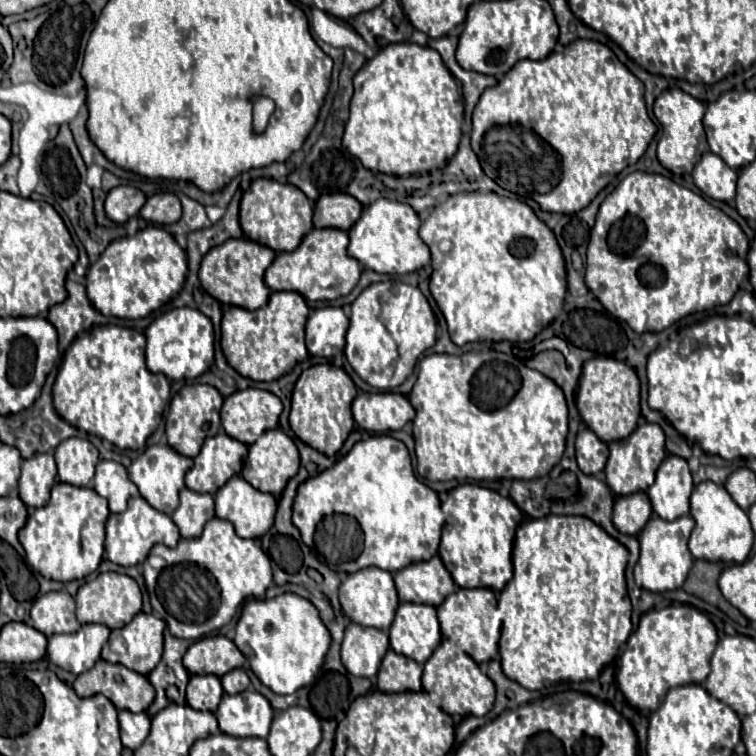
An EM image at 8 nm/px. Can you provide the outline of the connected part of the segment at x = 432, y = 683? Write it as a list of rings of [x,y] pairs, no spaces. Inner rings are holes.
[[[443,639],[441,645],[433,651],[423,667],[423,689],[439,695],[443,709],[449,715],[475,715],[483,717],[495,703],[495,685],[493,681],[479,669],[479,665],[453,641]]]

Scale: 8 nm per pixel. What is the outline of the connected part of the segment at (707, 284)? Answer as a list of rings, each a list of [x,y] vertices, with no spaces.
[[[635,171],[629,173],[619,185],[617,189],[605,197],[605,201],[599,207],[597,213],[597,221],[595,227],[591,229],[591,239],[589,239],[589,247],[587,247],[587,259],[585,259],[585,283],[591,289],[591,293],[603,303],[603,307],[623,319],[633,331],[643,333],[643,331],[663,331],[669,325],[673,325],[675,321],[679,321],[681,317],[689,315],[689,313],[697,313],[703,309],[709,309],[713,305],[725,305],[731,301],[731,297],[735,295],[735,291],[739,289],[741,279],[749,273],[749,265],[747,265],[747,251],[749,251],[749,239],[743,233],[743,229],[729,217],[725,215],[721,209],[713,207],[711,203],[707,203],[701,195],[689,191],[683,185],[677,185],[675,181],[671,181],[669,177],[657,175],[657,173],[643,173],[643,171]]]

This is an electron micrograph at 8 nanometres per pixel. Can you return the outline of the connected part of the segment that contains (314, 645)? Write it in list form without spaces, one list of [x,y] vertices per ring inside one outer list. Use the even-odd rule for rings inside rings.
[[[283,593],[273,599],[247,601],[233,641],[263,685],[279,695],[289,695],[313,683],[327,655],[331,635],[311,601],[295,593]]]

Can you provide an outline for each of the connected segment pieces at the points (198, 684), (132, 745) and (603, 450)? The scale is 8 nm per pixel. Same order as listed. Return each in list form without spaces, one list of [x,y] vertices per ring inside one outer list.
[[[191,675],[187,685],[187,705],[199,711],[215,711],[223,695],[219,677],[215,675]]]
[[[119,711],[119,725],[121,725],[121,741],[129,749],[137,749],[145,737],[149,735],[151,719],[147,713],[131,713]]]
[[[583,427],[577,435],[575,447],[577,447],[577,463],[583,473],[593,475],[603,471],[609,453],[609,445],[605,441],[601,441],[591,429]]]

